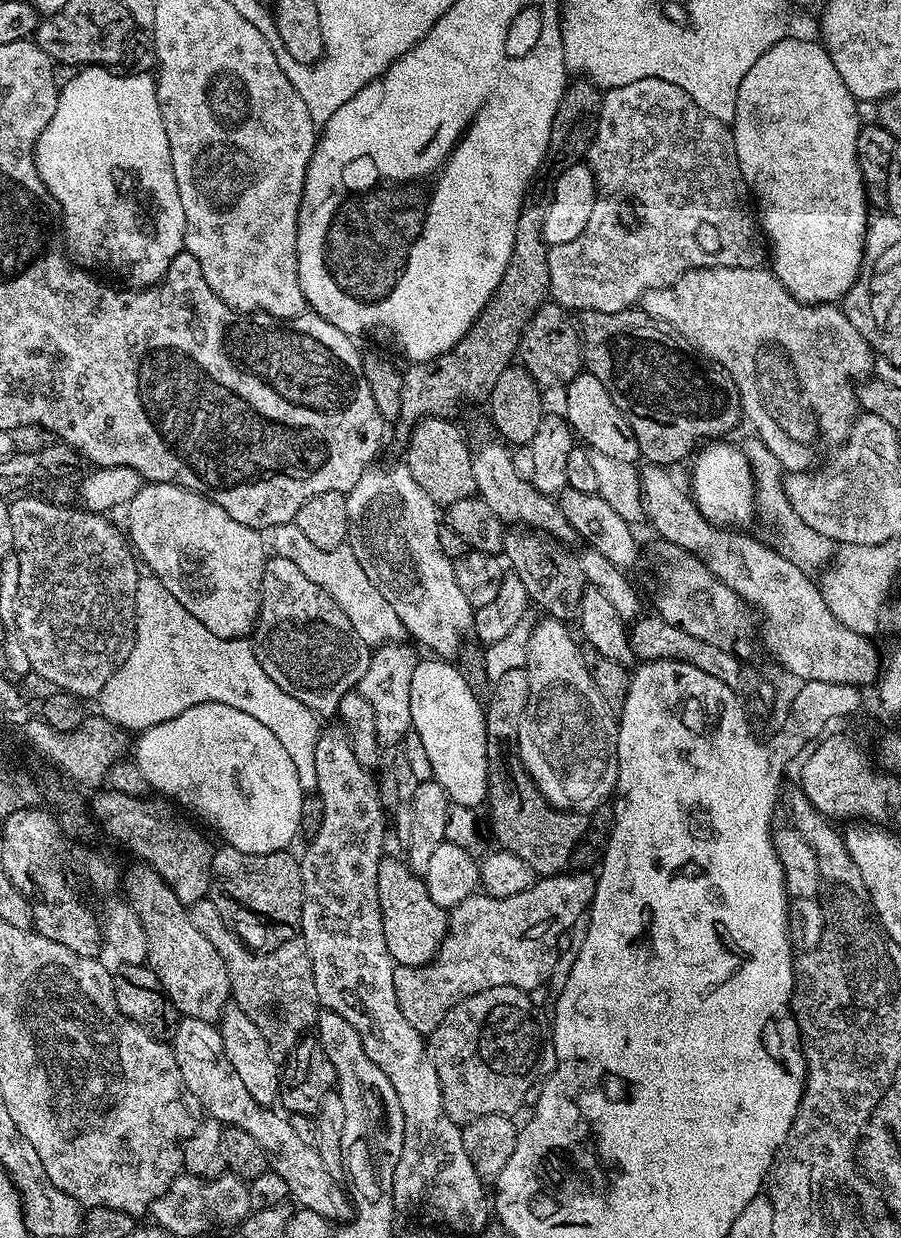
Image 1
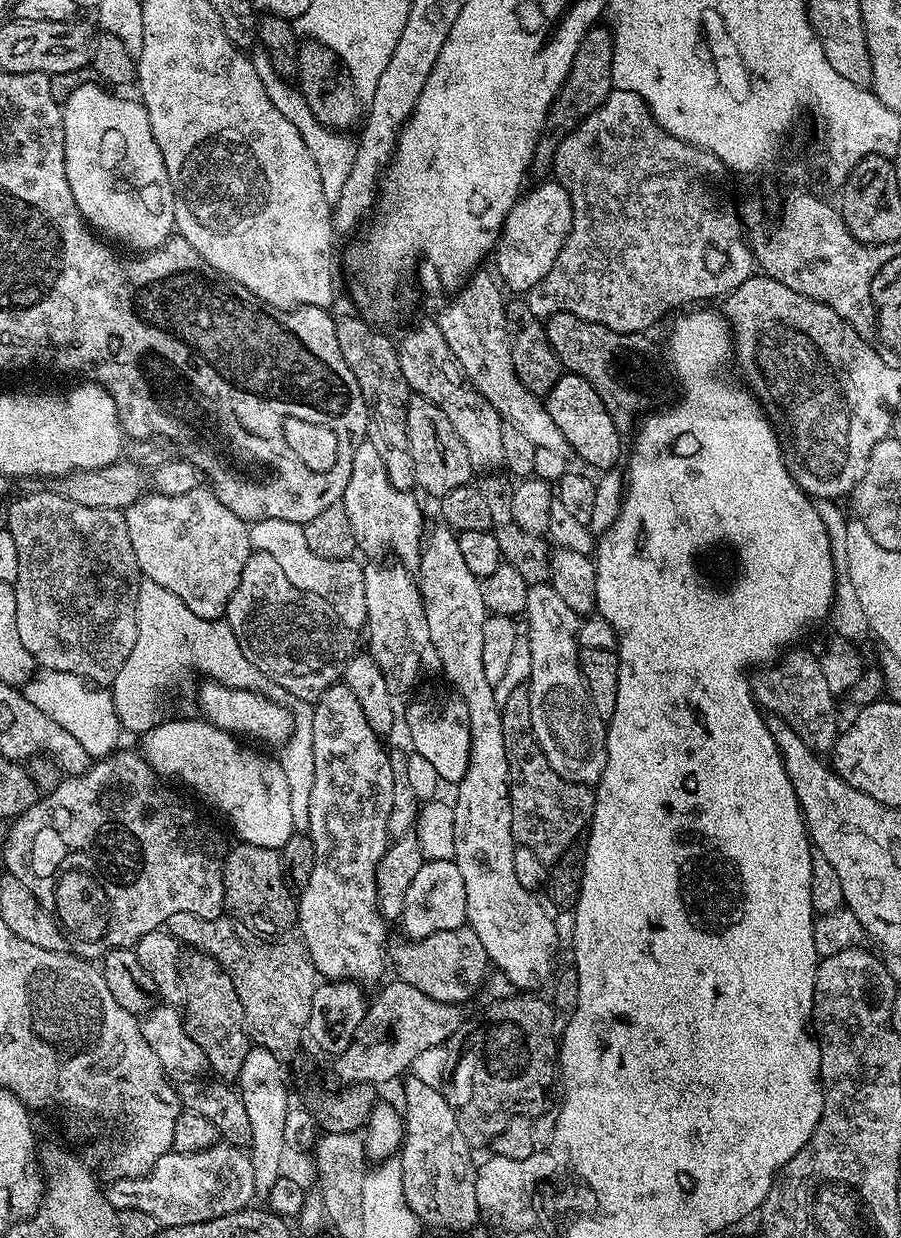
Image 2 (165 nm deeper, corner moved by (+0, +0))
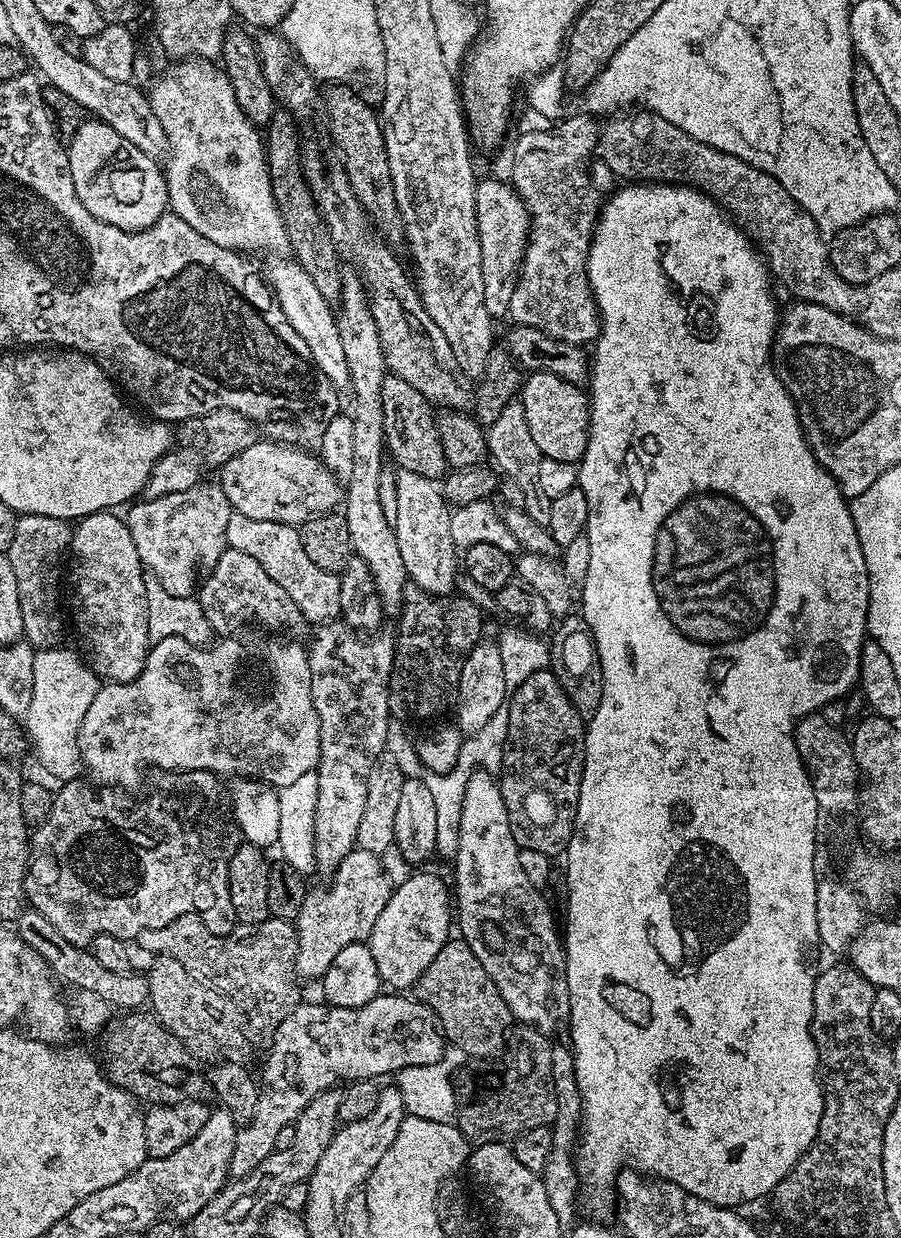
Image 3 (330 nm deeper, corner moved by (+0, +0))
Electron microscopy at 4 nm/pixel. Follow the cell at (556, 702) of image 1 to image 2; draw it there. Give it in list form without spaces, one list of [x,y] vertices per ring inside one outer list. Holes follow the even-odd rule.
[[[548,582],[529,587],[527,616],[526,643],[532,658],[532,672],[528,675],[526,687],[530,694],[530,722],[536,741],[542,754],[546,754],[546,762],[554,766],[554,774],[575,784],[595,786],[600,783],[608,761],[608,725],[598,714],[598,710],[594,710],[592,700],[588,697],[588,687],[580,673],[582,649],[576,642],[576,633],[580,631],[581,617],[577,616],[574,610],[570,610],[566,602],[562,602],[558,590],[554,590]]]

